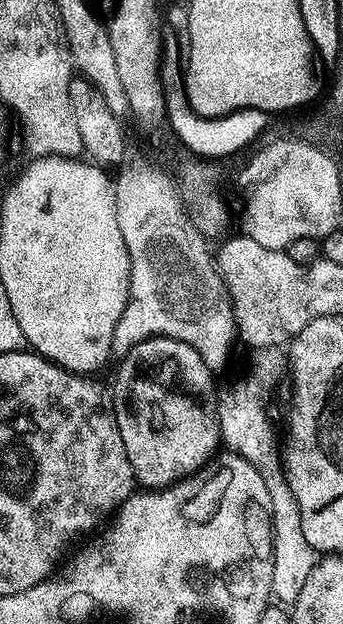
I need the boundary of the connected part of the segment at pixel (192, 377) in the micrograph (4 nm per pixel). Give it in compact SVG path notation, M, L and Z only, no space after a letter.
M152 336L120 357L118 364L121 365L117 368L117 377L111 383L113 409L119 422L119 434L123 434L123 446L127 446L134 481L142 489L160 490L200 472L214 459L221 440L217 421L218 393L213 392L215 376L203 358L199 358L197 351L187 346L187 342Z

